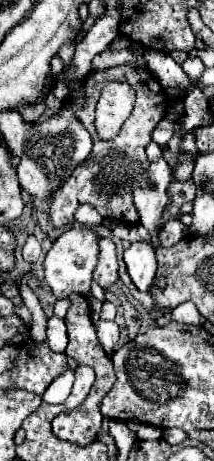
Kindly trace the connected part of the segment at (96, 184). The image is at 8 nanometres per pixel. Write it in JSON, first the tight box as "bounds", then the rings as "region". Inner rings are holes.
{"bounds":[50,66,166,228],"region":[[[118,66],[110,68],[104,72],[92,72],[84,80],[84,90],[86,90],[86,106],[78,108],[72,100],[74,112],[80,118],[80,122],[88,128],[92,136],[92,152],[90,156],[72,172],[72,176],[62,184],[62,188],[52,196],[52,210],[50,218],[56,228],[64,228],[74,222],[74,214],[78,206],[82,204],[92,204],[102,216],[110,216],[116,222],[130,222],[136,224],[140,218],[136,214],[136,206],[132,202],[132,186],[148,186],[148,156],[146,156],[146,146],[152,142],[152,132],[156,124],[164,118],[166,114],[166,94],[164,88],[158,84],[158,80],[148,72],[148,70],[134,70],[132,66]],[[112,82],[128,82],[132,88],[138,88],[136,94],[136,108],[132,110],[132,116],[126,120],[122,126],[120,134],[108,142],[100,140],[94,128],[94,108],[98,102],[98,96],[104,86]]]}

